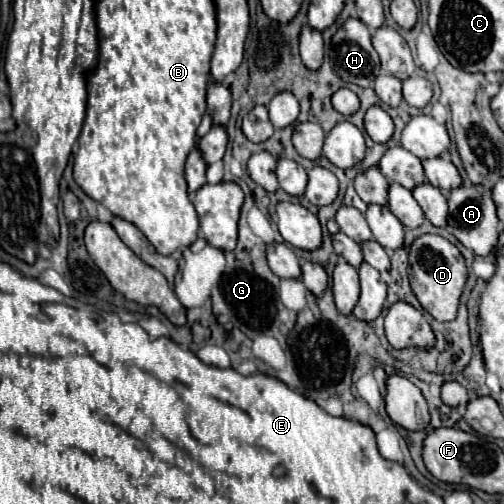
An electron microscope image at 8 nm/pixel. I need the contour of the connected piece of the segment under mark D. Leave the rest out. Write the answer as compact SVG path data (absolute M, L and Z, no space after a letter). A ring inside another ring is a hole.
M435 233L419 235L409 249L409 265L411 265L411 289L419 299L421 307L433 315L437 321L453 321L457 315L457 305L461 291L465 287L465 261L459 249L449 243L445 237Z

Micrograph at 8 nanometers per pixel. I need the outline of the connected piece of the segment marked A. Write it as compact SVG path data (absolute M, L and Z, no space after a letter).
M461 185L449 191L447 203L449 203L447 225L451 227L455 239L459 239L467 249L475 251L475 255L487 255L497 243L497 235L499 235L499 227L497 227L499 219L495 213L491 191L485 189L483 185Z

